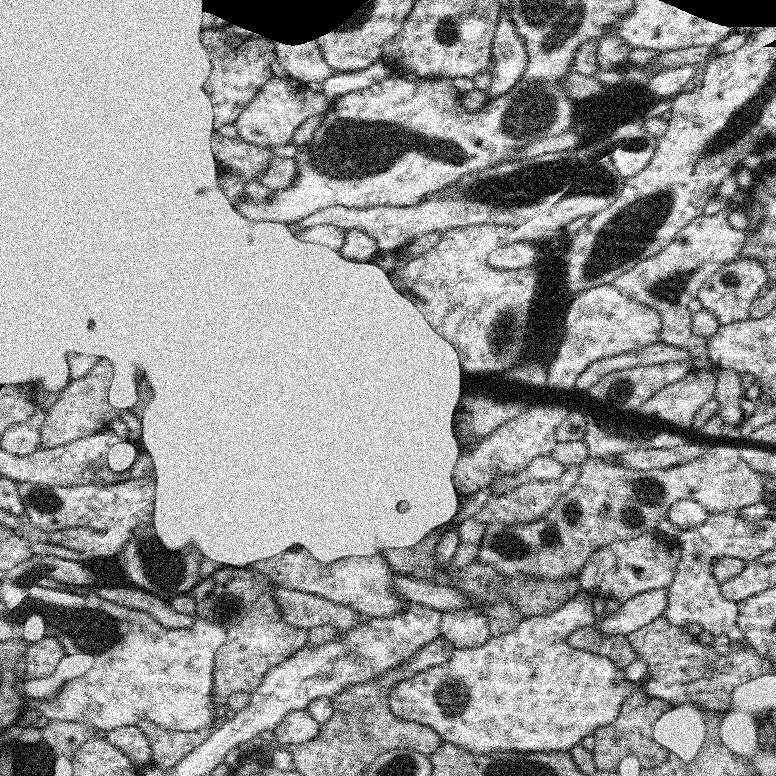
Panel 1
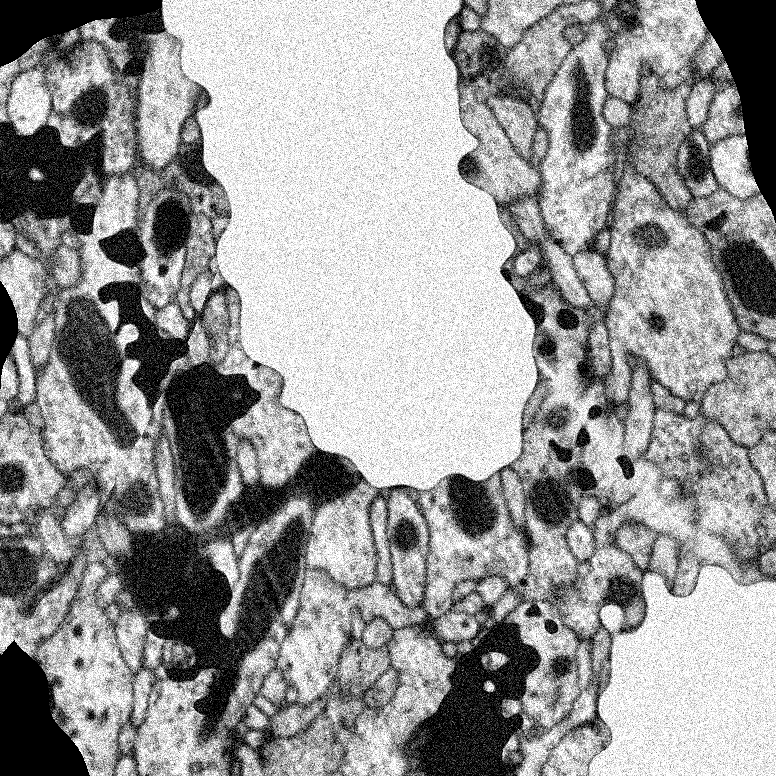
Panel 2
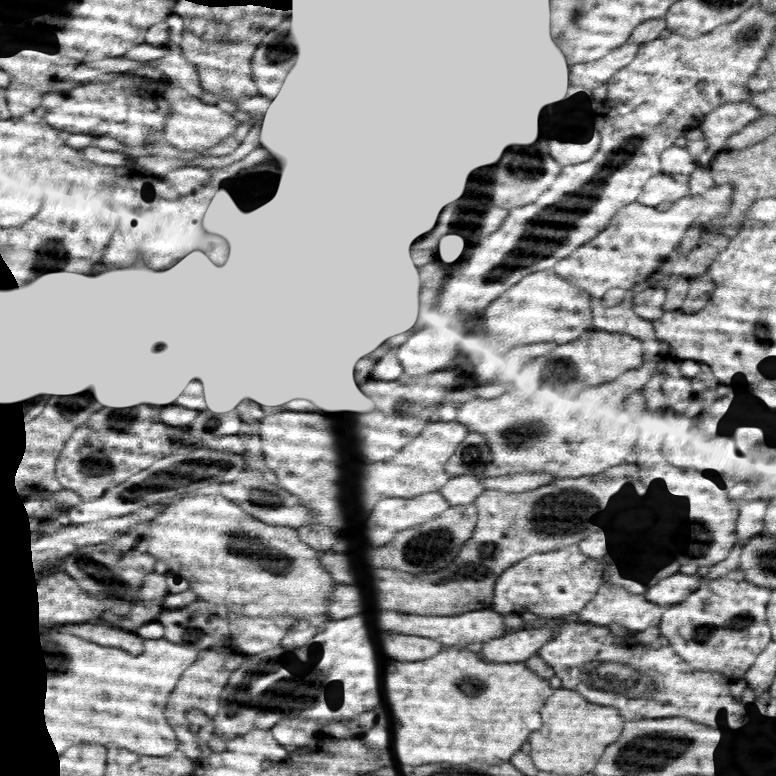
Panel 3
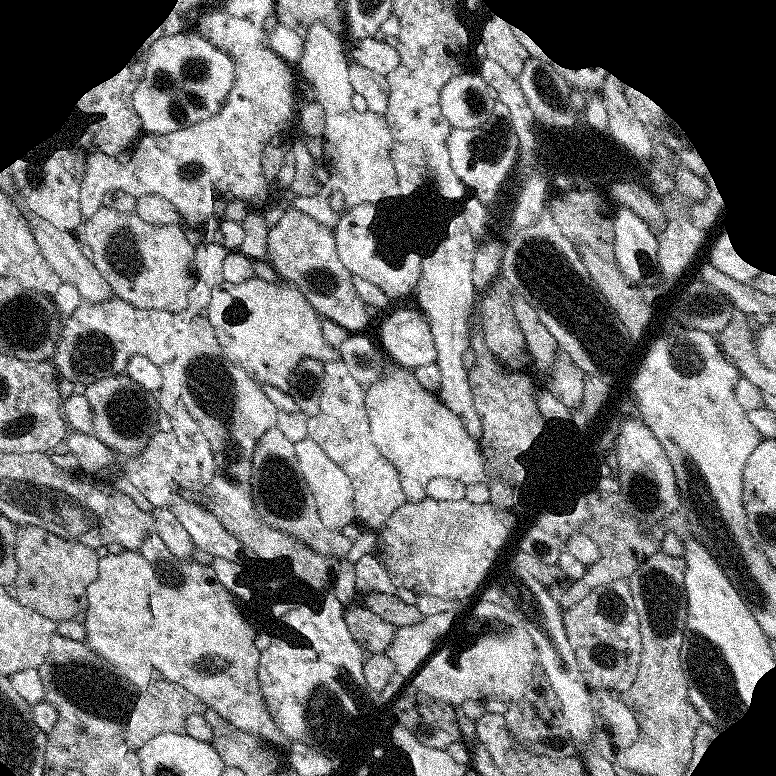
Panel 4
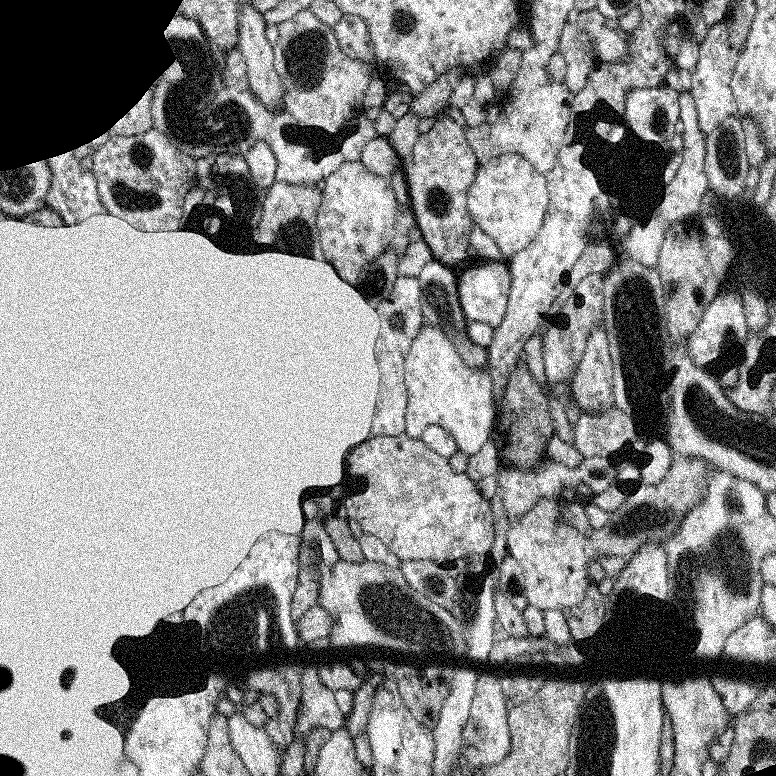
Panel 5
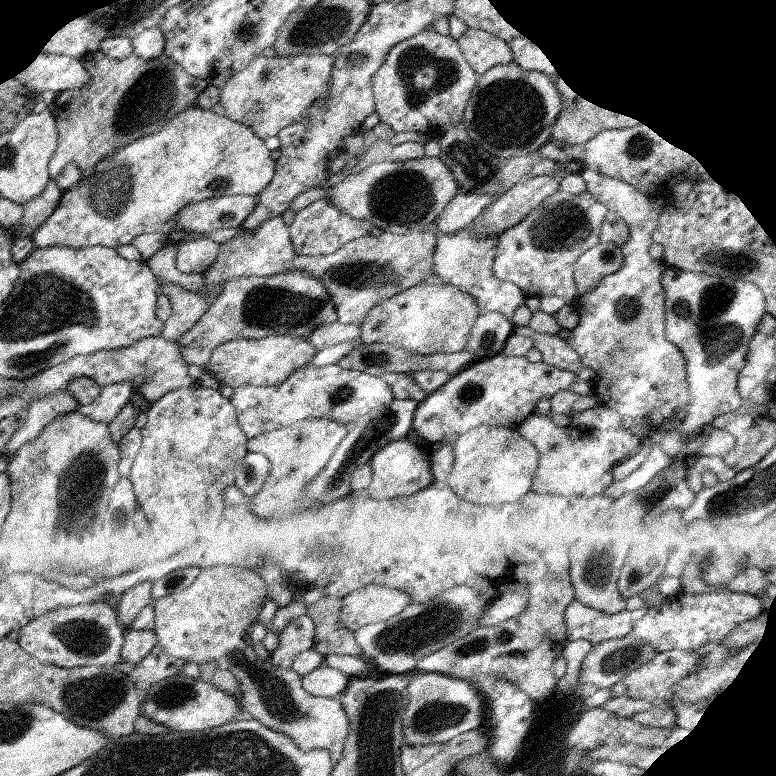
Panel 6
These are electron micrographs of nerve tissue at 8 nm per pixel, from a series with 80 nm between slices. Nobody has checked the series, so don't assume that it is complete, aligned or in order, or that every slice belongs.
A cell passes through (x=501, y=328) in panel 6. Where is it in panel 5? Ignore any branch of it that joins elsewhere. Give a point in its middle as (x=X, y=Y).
(x=379, y=157)

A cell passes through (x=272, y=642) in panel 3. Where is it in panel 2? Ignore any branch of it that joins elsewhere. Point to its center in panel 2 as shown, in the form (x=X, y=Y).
(x=518, y=120)

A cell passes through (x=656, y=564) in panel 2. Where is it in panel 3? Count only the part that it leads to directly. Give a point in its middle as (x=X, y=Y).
(x=667, y=591)

